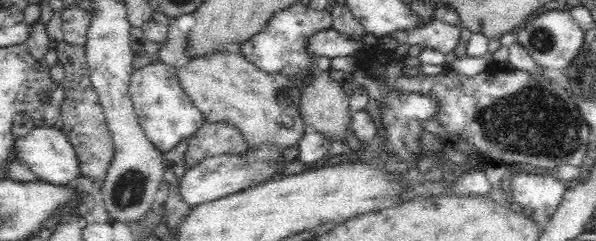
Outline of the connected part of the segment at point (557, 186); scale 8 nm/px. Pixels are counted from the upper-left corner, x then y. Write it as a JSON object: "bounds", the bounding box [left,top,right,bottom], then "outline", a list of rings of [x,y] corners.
{"bounds":[512,172,565,225],"outline":[[[521,172],[512,176],[513,201],[519,203],[526,216],[536,224],[546,225],[558,209],[565,191],[563,182],[550,174],[527,174]]]}

